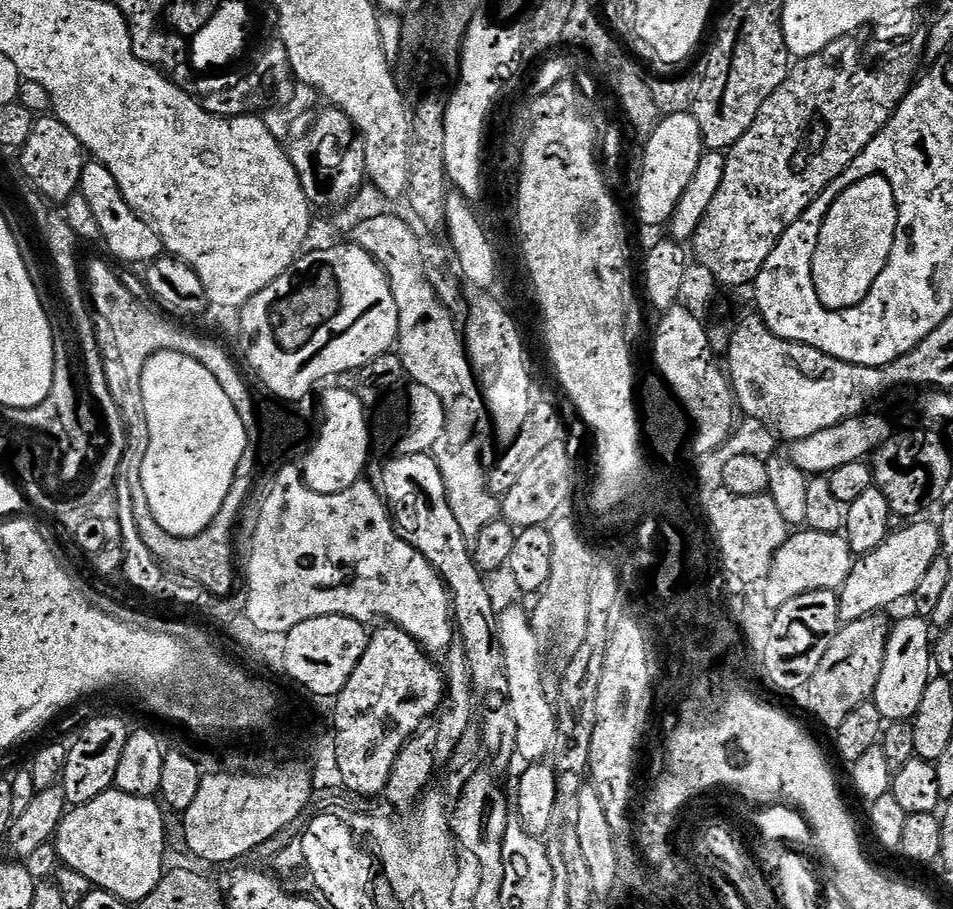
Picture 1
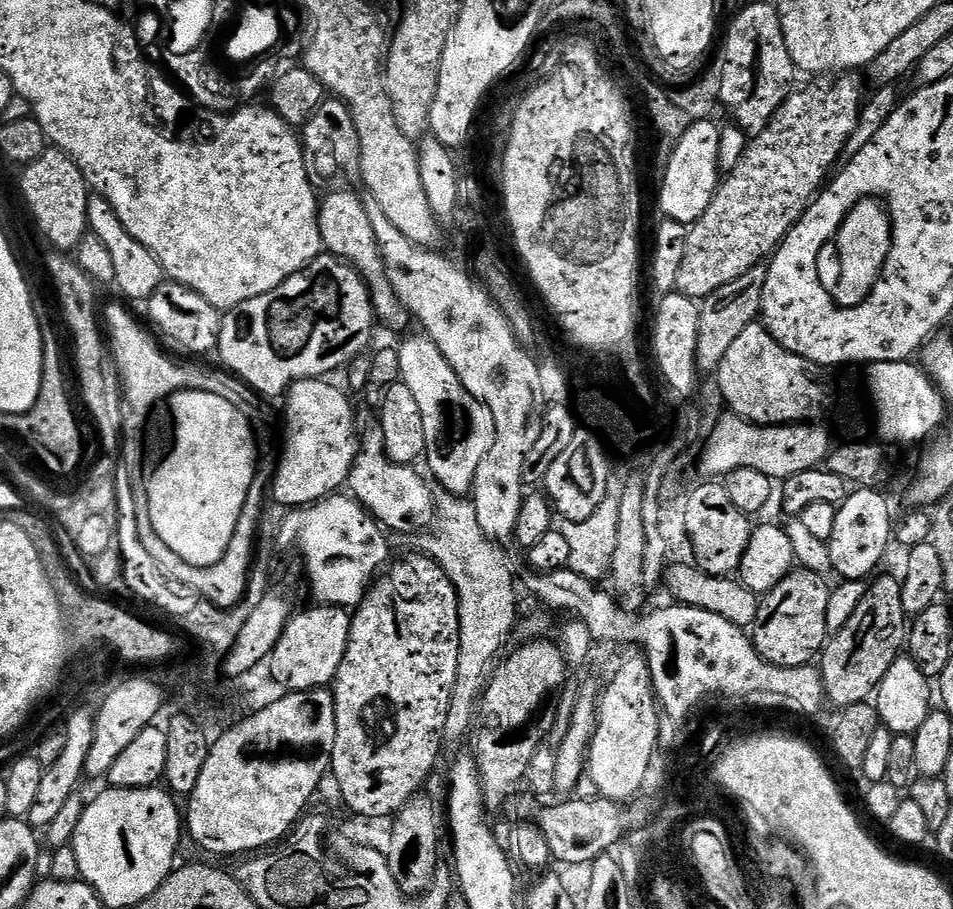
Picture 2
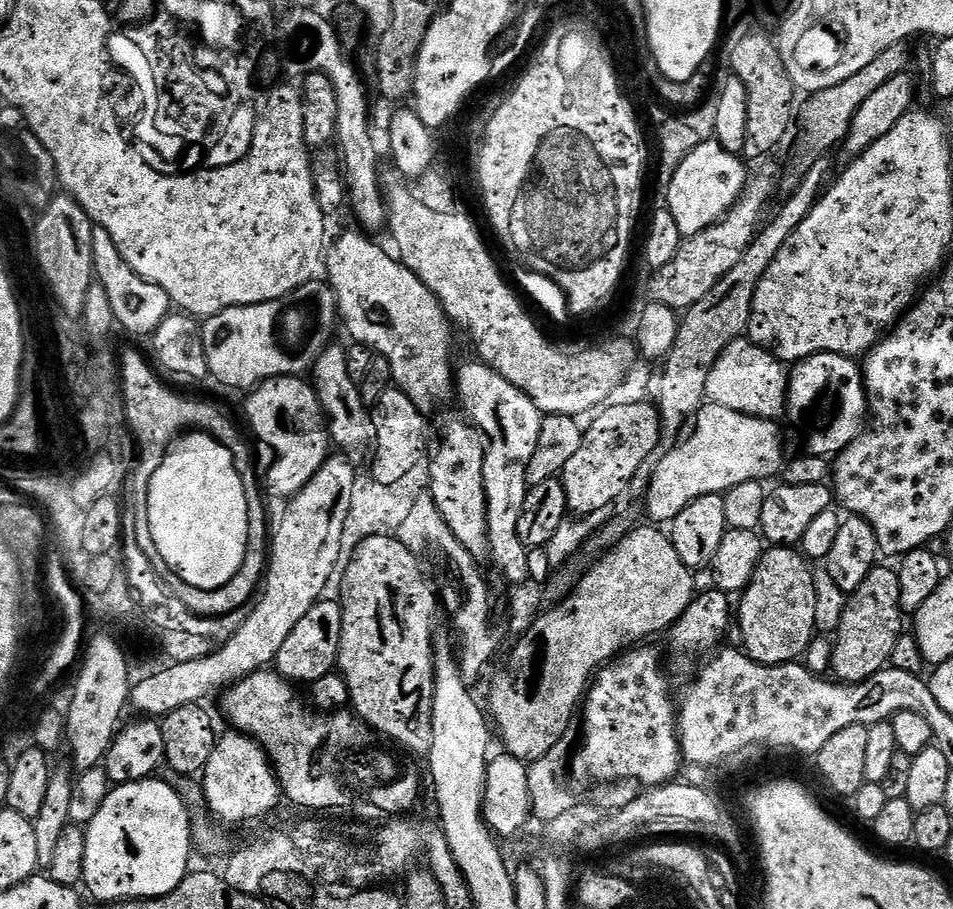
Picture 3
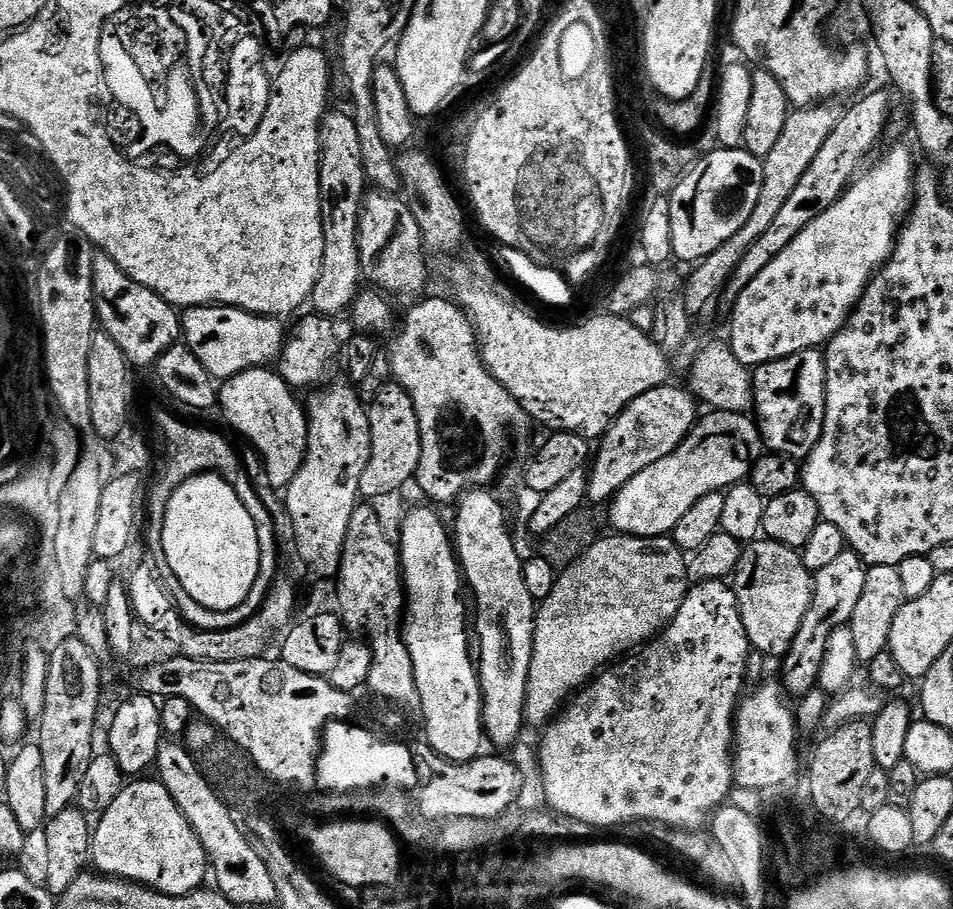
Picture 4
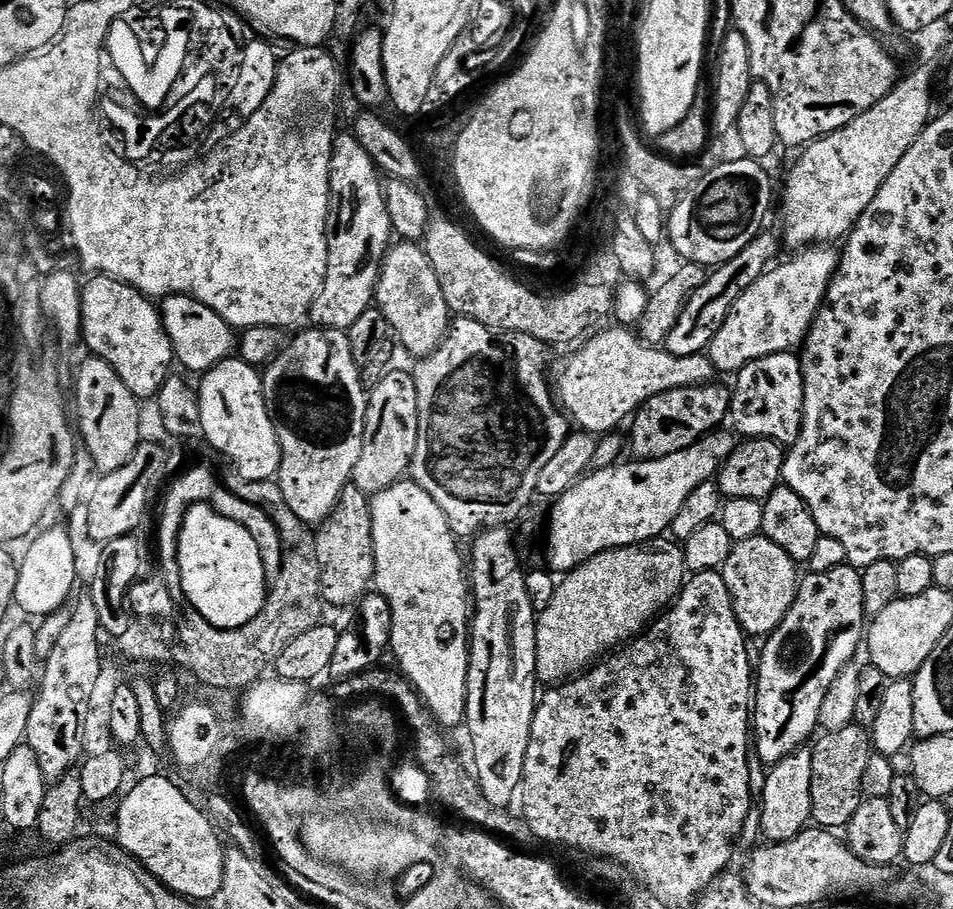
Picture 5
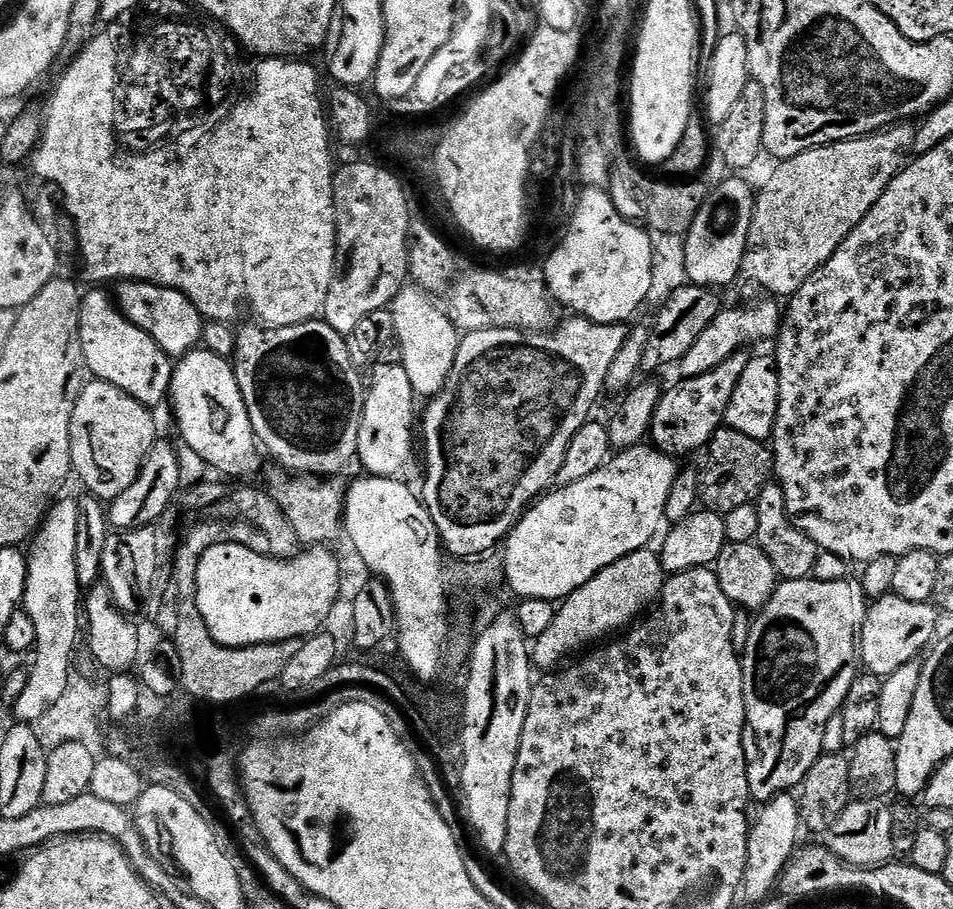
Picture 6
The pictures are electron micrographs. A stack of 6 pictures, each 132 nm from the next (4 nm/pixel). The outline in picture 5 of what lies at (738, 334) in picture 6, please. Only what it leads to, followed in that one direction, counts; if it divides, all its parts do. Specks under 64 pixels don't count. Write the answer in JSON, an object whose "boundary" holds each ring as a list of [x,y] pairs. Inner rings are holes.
{"boundary":[[[813,246],[799,251],[793,255],[796,256],[793,260],[769,268],[742,298],[738,298],[738,302],[734,302],[726,322],[722,322],[722,330],[718,330],[708,343],[706,355],[717,373],[735,374],[758,358],[775,352],[790,352],[803,345],[824,302],[824,295],[828,293],[836,267],[840,265],[841,253],[834,249]]]}

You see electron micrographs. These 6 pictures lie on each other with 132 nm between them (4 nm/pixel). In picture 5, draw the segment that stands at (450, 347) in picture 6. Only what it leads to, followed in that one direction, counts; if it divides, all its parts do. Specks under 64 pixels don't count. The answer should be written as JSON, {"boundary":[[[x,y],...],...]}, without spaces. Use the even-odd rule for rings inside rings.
{"boundary":[[[396,242],[388,249],[384,256],[384,265],[380,268],[380,282],[376,287],[375,307],[394,326],[396,340],[413,358],[421,358],[430,355],[443,342],[448,334],[450,325],[450,311],[447,300],[443,297],[442,286],[438,284],[438,277],[434,272],[430,258],[423,247],[416,242]]]}

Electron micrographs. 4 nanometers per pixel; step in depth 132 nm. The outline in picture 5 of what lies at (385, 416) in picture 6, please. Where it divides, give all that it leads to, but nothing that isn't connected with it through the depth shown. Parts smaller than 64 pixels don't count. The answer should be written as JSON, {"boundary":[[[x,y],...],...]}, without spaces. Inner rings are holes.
{"boundary":[[[385,371],[379,377],[377,385],[370,390],[362,458],[358,458],[358,466],[354,466],[351,479],[351,483],[356,484],[358,490],[370,498],[405,479],[406,473],[411,469],[412,455],[418,442],[419,408],[415,378],[411,371],[394,371]]]}

